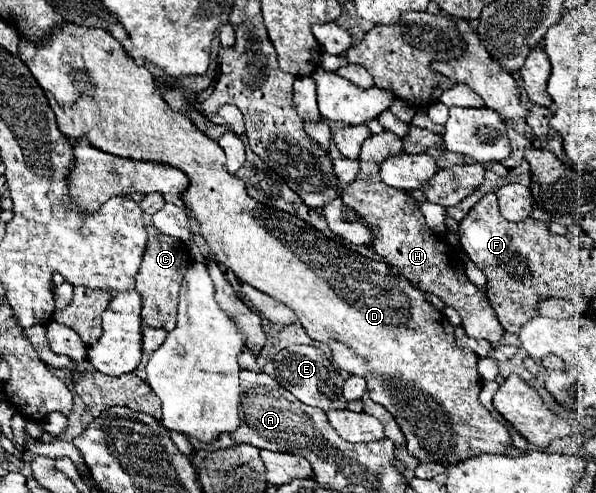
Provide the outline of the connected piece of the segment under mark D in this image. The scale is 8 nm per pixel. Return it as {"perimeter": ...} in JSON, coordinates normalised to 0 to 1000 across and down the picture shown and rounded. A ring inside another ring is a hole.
{"perimeter":[[[102,49],[86,61],[69,93],[55,93],[49,81],[35,77],[32,122],[72,178],[96,235],[96,256],[112,280],[129,284],[143,276],[173,308],[227,325],[263,325],[317,357],[317,381],[304,394],[304,406],[331,446],[334,471],[347,487],[361,527],[378,535],[401,568],[488,625],[512,673],[555,706],[559,730],[572,751],[616,767],[619,807],[663,844],[680,880],[683,917],[693,929],[757,945],[760,937],[804,921],[851,921],[861,909],[851,864],[834,856],[804,815],[804,726],[763,702],[763,665],[750,641],[716,617],[713,596],[693,584],[683,564],[673,556],[659,560],[646,531],[599,515],[572,487],[549,483],[498,438],[428,410],[414,394],[411,369],[381,349],[371,296],[331,264],[310,231],[290,227],[280,215],[260,174],[257,150],[233,134],[180,61]]]}

